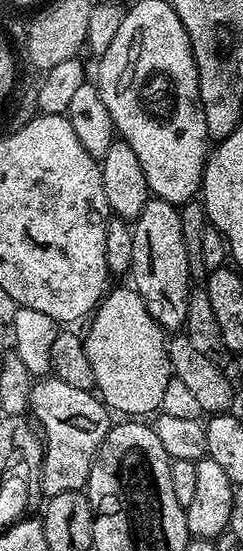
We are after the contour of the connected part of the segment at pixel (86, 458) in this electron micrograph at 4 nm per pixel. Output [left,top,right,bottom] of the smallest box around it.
[29,378,113,498]

